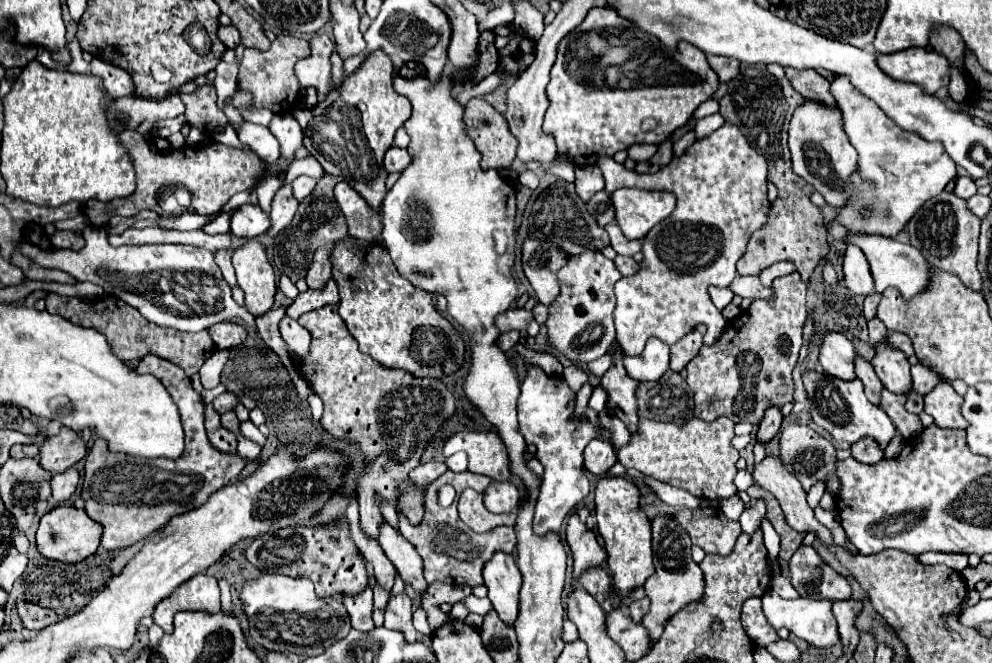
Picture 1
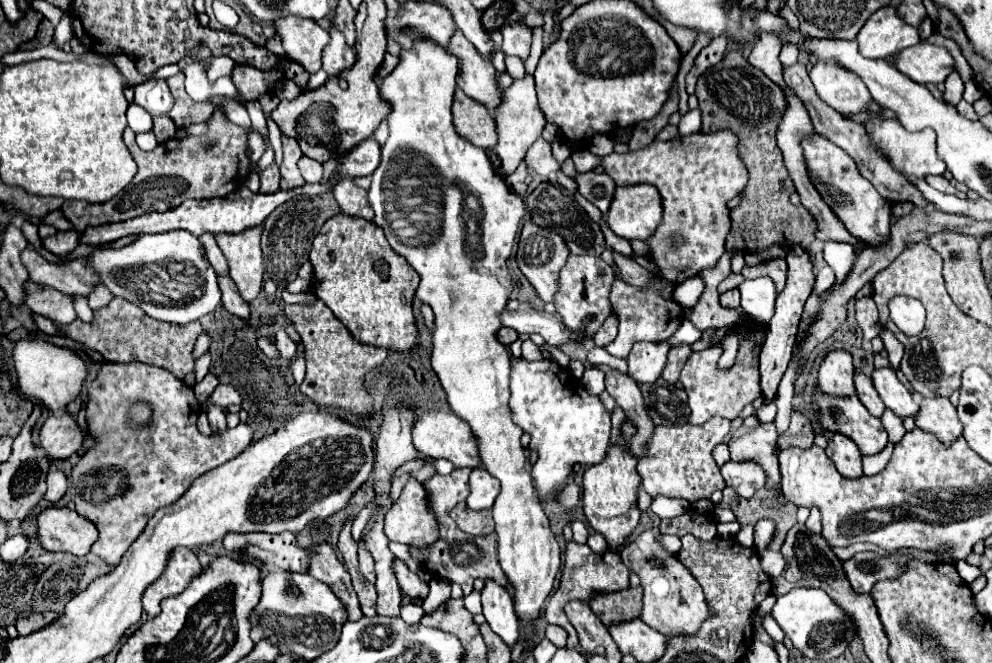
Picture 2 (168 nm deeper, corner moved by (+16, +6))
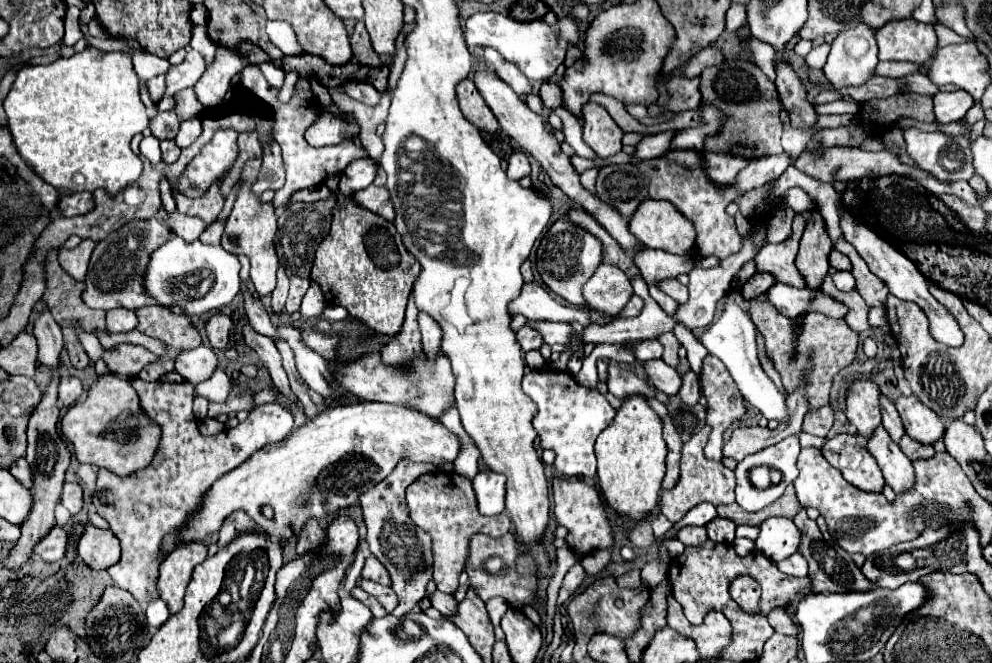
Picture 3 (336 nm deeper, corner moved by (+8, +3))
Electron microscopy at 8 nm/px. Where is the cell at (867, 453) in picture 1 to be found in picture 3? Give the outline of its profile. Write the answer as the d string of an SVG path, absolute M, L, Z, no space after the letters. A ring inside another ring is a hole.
M840 433L828 439L822 447L822 455L834 465L848 483L862 491L882 491L884 477L874 457L866 451L858 435Z

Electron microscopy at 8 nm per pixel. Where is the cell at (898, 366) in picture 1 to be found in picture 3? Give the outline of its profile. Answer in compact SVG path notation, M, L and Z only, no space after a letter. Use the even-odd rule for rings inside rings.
M914 395L910 397L896 397L894 405L900 413L900 419L904 423L906 433L922 443L934 443L944 435L944 423L942 419L930 411L930 407L924 407Z

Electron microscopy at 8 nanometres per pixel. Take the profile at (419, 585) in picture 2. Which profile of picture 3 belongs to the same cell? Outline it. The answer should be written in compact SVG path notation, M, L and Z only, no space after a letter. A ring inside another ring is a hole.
M434 591L434 593L428 593L428 599L430 599L432 607L436 607L442 615L454 615L456 613L458 601L452 595L444 595L442 591Z

